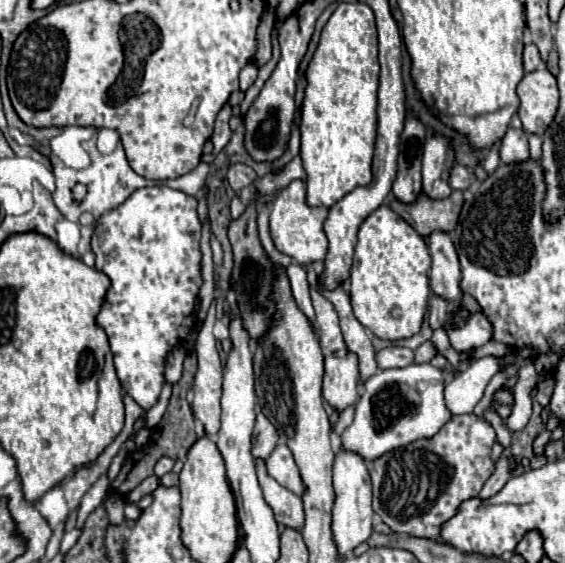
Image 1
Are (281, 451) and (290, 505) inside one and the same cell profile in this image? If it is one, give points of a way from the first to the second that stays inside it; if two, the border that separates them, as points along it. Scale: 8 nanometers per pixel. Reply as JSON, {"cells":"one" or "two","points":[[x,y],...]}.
{"cells":"two","points":[[265,459],[268,474],[282,484],[284,488],[302,497]]}

